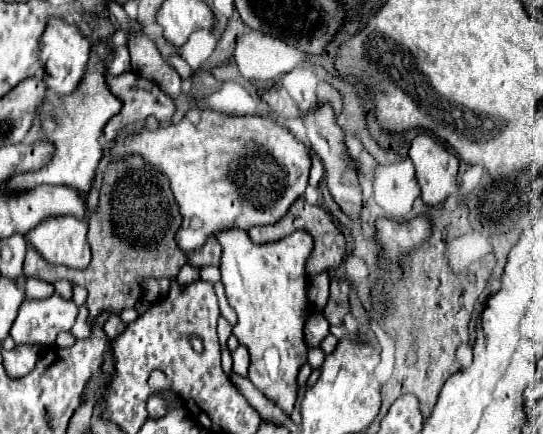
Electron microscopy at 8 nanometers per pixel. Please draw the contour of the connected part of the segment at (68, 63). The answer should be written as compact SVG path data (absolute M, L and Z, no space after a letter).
M47 20L47 28L45 28L45 42L39 48L39 62L43 64L43 82L47 84L49 90L53 90L59 96L67 96L71 94L89 60L89 40L79 32L79 28L75 28L75 24L71 24L69 20Z

